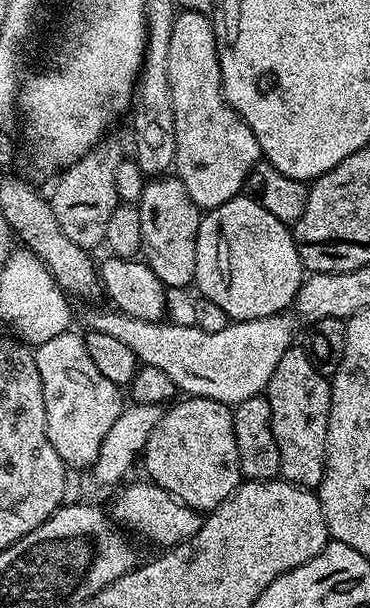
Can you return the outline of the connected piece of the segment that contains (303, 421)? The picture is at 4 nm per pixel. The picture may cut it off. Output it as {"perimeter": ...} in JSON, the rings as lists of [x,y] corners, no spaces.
{"perimeter":[[[294,345],[282,353],[274,377],[270,377],[266,398],[272,414],[272,432],[280,458],[279,478],[305,489],[319,488],[328,460],[328,418],[332,404],[332,384],[310,361],[303,346]]]}

